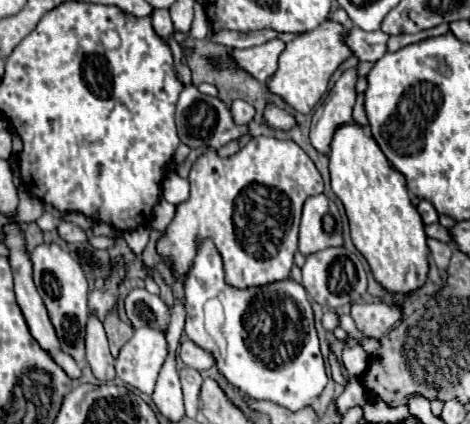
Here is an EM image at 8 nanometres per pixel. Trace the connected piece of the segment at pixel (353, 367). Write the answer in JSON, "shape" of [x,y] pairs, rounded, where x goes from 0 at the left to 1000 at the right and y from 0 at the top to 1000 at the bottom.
{"shape":[[[753,814],[749,823],[736,823],[728,833],[728,856],[732,856],[732,866],[740,870],[745,884],[757,884],[757,880],[774,880],[783,870],[787,847],[766,814]]]}

